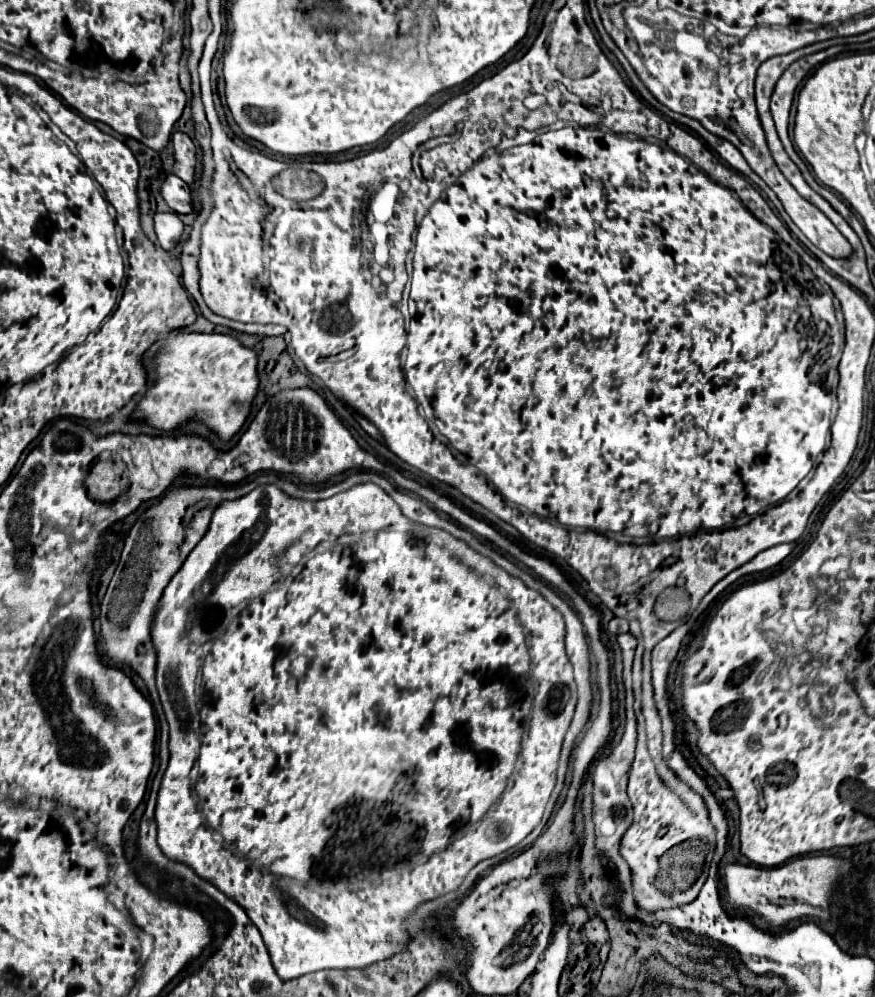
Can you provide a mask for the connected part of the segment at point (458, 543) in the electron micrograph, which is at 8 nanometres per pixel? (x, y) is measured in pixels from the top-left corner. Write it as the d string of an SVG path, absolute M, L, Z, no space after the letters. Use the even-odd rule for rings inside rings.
M373 482L357 484L317 502L287 496L277 484L259 484L241 498L221 502L213 510L211 524L197 548L193 548L185 564L165 586L151 618L151 640L157 652L155 684L169 724L169 766L163 774L155 806L157 844L169 860L187 864L197 876L221 888L225 896L235 900L247 912L259 928L271 964L281 980L293 980L323 968L367 968L403 954L409 944L409 934L405 930L407 916L415 912L421 902L457 890L475 864L513 848L541 822L545 804L555 788L559 752L577 704L573 666L565 656L565 620L561 620L561 612L553 610L539 592L533 592L521 580L509 576L503 568L497 568L487 556L481 556L463 540L441 528L425 528L407 520L395 500L385 498L383 488ZM347 532L363 534L363 540L357 540L351 546L335 546L337 538ZM318 533L321 533L321 553L314 553L312 541L316 541ZM254 599L259 599L259 608L249 608ZM241 602L244 602L243 610L233 616L231 622L233 644L217 644L213 630L227 620L223 609L231 609ZM205 642L211 642L211 650L203 660L201 698L197 698L195 676L201 644ZM195 762L199 764L195 792L201 810L191 798L189 772ZM209 828L221 836L231 836L231 848L241 858L235 858L231 850L215 842Z

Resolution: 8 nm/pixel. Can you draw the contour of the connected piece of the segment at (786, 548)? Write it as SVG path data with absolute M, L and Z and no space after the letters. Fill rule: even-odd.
M779 544L779 546L773 546L765 552L759 552L749 564L743 564L741 568L733 570L729 576L725 576L717 586L715 586L715 592L713 596L717 596L721 590L725 590L729 584L733 584L737 578L745 576L745 574L753 574L753 572L761 572L761 570L769 570L773 566L777 566L783 558L787 558L791 552L791 546L789 544Z

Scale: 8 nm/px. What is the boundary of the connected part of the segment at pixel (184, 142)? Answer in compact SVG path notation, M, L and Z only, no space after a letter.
M175 132L173 134L173 148L175 148L175 174L185 180L187 184L195 182L195 164L197 164L197 148L193 140L183 134Z

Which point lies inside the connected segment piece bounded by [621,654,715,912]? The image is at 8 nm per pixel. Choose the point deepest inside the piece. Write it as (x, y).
(646, 843)

